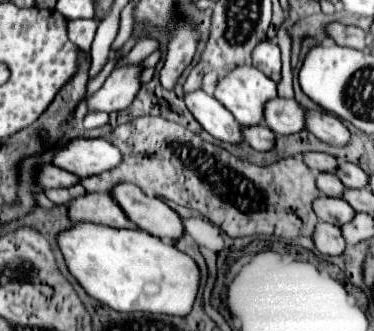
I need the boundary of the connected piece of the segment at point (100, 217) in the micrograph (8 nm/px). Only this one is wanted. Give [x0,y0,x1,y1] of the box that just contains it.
[67,194,135,228]

